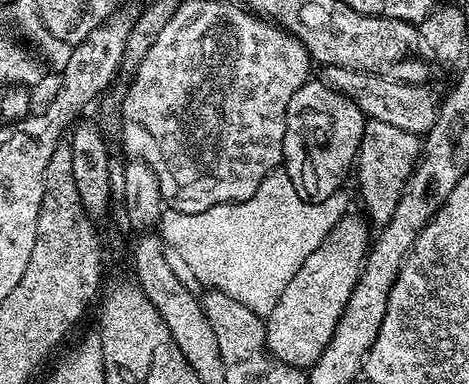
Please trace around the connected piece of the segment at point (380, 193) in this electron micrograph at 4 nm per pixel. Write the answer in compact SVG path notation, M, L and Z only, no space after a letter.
M367 119L364 122L357 156L357 172L359 171L359 195L363 198L362 210L372 228L382 229L389 217L393 217L393 209L397 207L397 201L407 184L408 176L419 162L420 154L420 136L386 124L385 121Z

